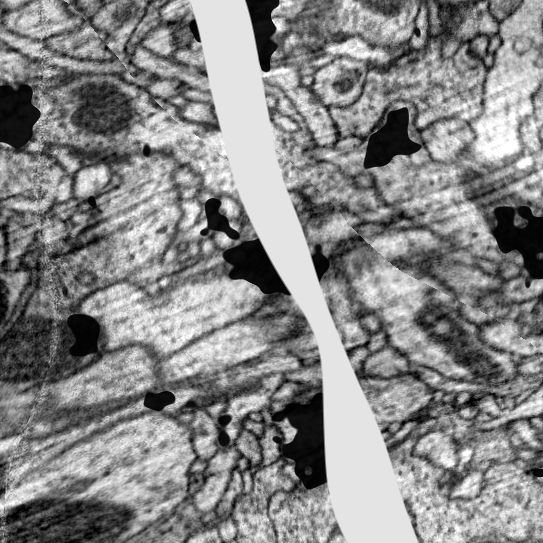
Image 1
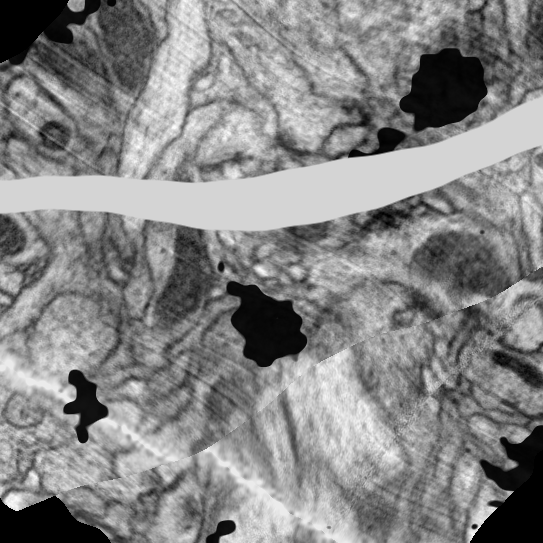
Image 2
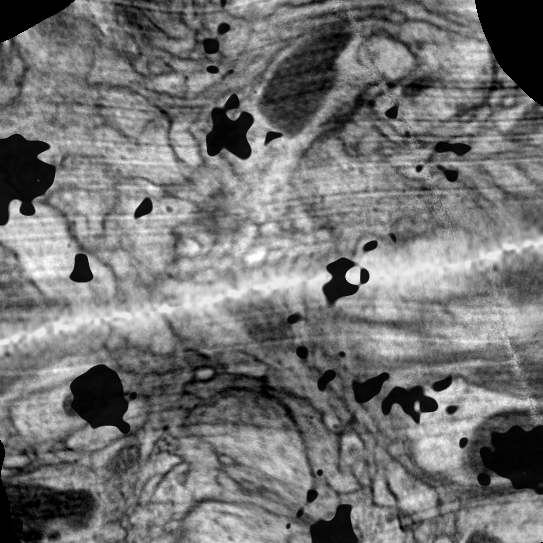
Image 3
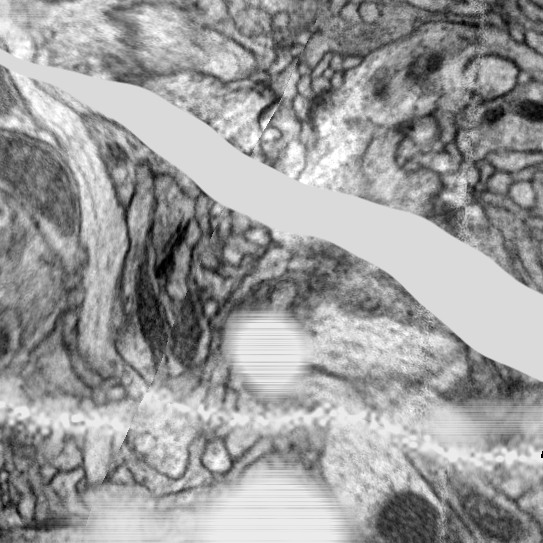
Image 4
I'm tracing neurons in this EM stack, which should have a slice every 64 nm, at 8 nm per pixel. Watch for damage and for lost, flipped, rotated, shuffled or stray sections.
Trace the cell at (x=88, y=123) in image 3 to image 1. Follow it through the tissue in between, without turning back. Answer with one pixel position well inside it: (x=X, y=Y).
(x=438, y=88)

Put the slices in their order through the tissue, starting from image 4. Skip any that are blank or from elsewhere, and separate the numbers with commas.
4, 2, 3, 1

